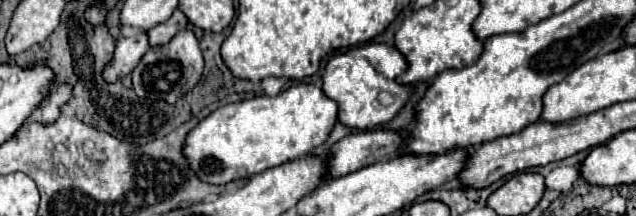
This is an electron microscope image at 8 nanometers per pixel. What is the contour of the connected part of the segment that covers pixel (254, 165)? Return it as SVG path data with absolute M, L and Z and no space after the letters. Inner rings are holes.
M312 84L290 86L274 98L254 96L220 106L188 132L182 152L202 182L228 184L310 154L328 138L336 124L336 112L338 104L320 88Z

